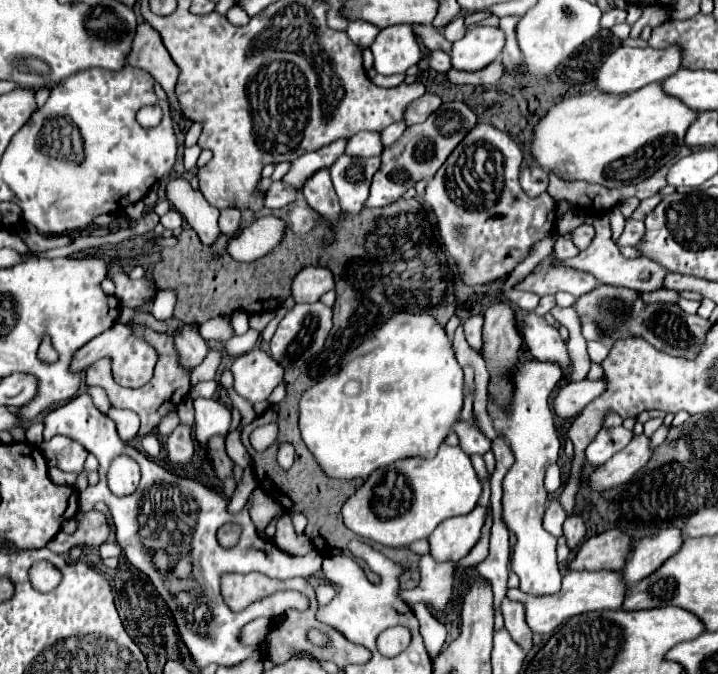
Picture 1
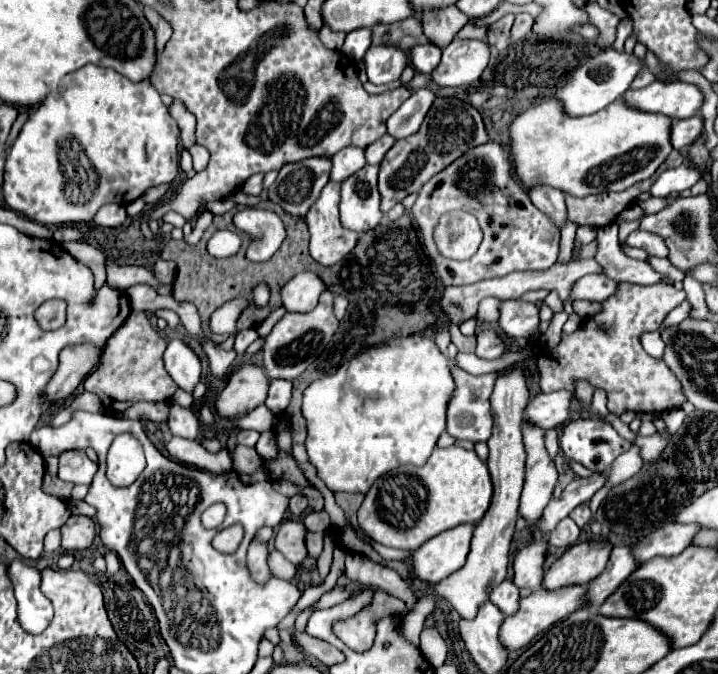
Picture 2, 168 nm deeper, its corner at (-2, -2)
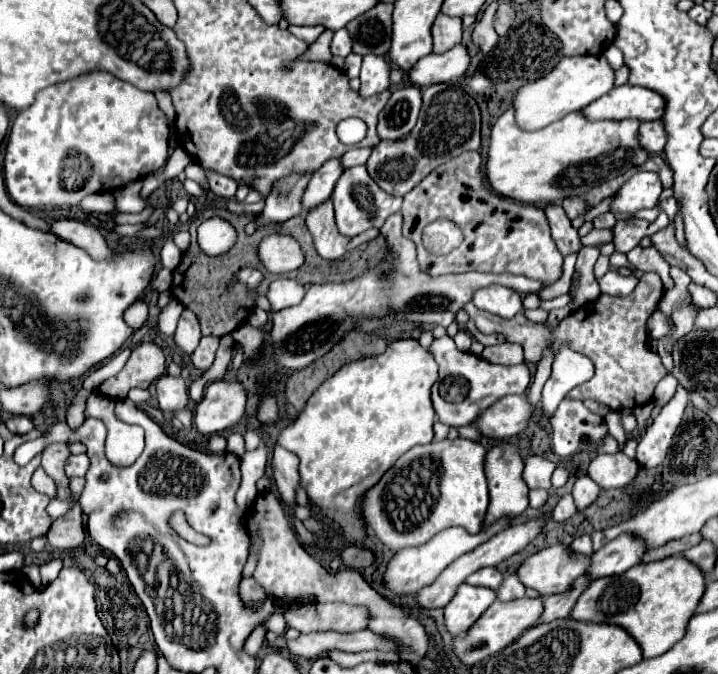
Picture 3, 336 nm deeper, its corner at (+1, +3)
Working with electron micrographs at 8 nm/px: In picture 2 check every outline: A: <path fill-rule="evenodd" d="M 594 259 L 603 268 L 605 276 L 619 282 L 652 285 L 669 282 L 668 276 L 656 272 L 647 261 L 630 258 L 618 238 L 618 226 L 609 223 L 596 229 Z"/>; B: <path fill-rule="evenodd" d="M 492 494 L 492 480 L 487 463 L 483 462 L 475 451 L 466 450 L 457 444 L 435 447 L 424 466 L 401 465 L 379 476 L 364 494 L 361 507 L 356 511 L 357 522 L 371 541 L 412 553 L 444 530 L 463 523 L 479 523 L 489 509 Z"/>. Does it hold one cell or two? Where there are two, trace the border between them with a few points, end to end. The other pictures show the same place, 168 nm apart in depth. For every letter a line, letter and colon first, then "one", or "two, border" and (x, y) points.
A: one
B: one

